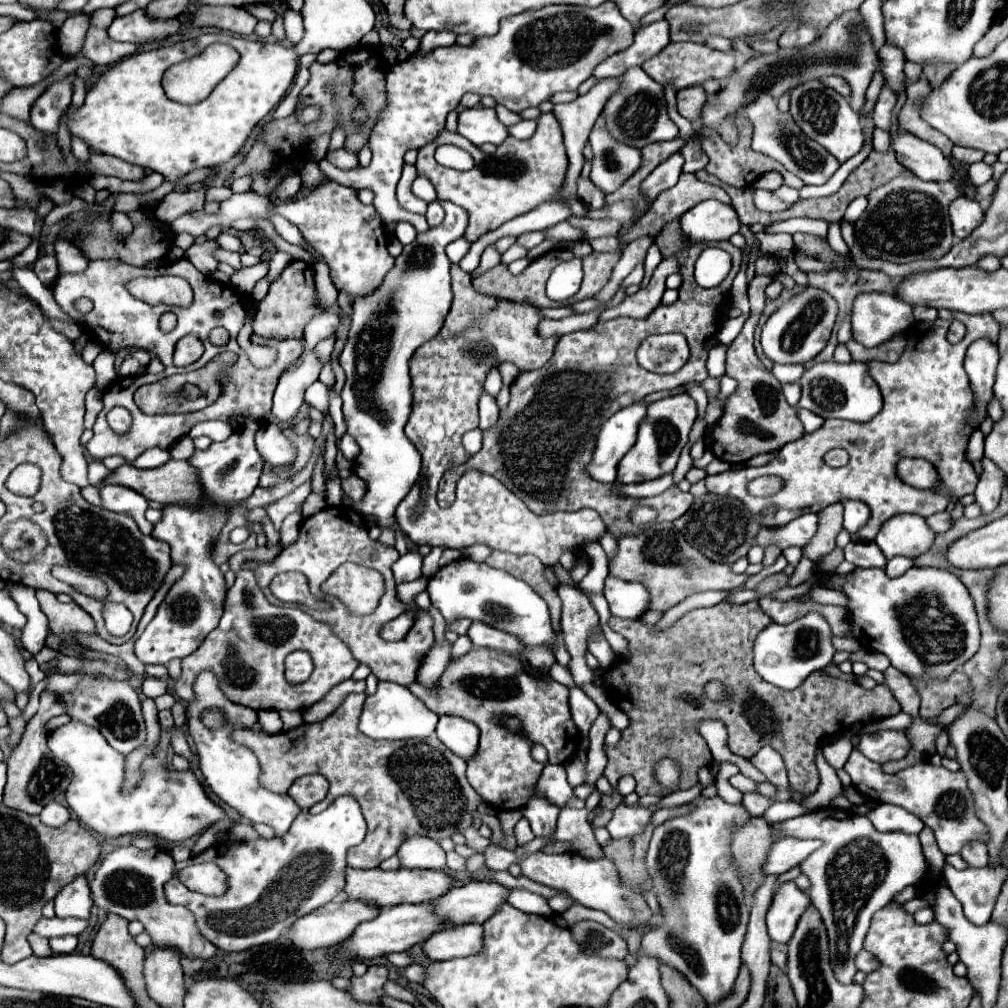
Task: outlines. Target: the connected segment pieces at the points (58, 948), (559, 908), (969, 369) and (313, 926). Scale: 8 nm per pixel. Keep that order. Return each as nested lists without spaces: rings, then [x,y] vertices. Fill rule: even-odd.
[[[56,936],[50,938],[50,947],[54,954],[69,954],[76,950],[78,938],[76,936]]]
[[[560,892],[558,896],[550,898],[550,900],[548,900],[548,904],[550,904],[550,908],[552,908],[552,912],[554,912],[554,914],[560,914],[560,912],[564,912],[566,908],[570,908],[570,906],[574,904],[574,900],[572,900],[572,898],[568,898],[568,894]]]
[[[978,338],[976,342],[972,342],[968,346],[966,352],[966,374],[970,378],[974,396],[978,400],[976,404],[976,418],[974,418],[974,428],[982,422],[982,418],[986,416],[986,406],[990,402],[990,398],[994,396],[992,392],[992,382],[994,382],[994,374],[996,374],[996,362],[998,362],[998,346],[988,340],[988,338]]]
[[[346,900],[346,902],[328,902],[326,906],[320,906],[318,910],[314,910],[310,914],[298,918],[290,926],[288,936],[290,936],[290,942],[296,948],[300,948],[300,950],[330,948],[330,946],[336,946],[340,940],[344,940],[348,934],[352,934],[352,930],[362,920],[372,920],[376,914],[378,914],[376,906],[368,906],[368,904],[362,904],[362,902],[352,902],[352,900]]]

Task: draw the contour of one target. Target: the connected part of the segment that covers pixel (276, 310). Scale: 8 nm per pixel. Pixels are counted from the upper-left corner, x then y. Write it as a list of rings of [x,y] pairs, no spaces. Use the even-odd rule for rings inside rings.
[[[294,260],[290,262],[282,276],[270,284],[270,290],[264,300],[258,302],[256,316],[254,316],[254,332],[262,336],[274,336],[274,338],[284,338],[284,336],[296,336],[304,332],[304,326],[316,316],[322,306],[316,304],[316,286],[314,286],[314,270],[310,264]]]

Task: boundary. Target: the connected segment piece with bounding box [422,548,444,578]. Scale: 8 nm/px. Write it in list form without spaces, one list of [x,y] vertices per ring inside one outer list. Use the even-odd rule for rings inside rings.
[[[432,548],[432,552],[424,558],[424,568],[422,568],[422,572],[424,572],[424,576],[426,578],[430,578],[430,576],[434,576],[436,572],[438,572],[438,560],[440,560],[440,556],[442,556],[442,550],[444,548]]]

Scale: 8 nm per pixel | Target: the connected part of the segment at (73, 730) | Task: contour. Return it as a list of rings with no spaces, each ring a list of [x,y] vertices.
[[[70,720],[66,726],[48,734],[48,748],[64,760],[74,774],[66,790],[68,806],[76,812],[84,826],[104,838],[144,832],[168,842],[186,842],[200,830],[226,818],[224,810],[204,794],[194,772],[168,770],[154,756],[148,756],[140,766],[144,772],[140,786],[128,796],[120,794],[124,780],[124,756],[104,740],[100,730],[80,720]]]

